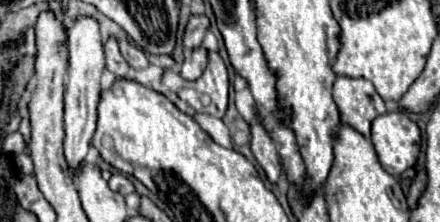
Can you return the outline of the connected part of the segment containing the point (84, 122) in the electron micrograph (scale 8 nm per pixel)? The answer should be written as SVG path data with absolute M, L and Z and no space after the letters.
M82 16L74 22L74 26L68 30L68 48L70 48L70 64L68 64L68 84L64 92L64 152L68 164L76 170L88 152L90 140L96 130L96 118L98 118L98 102L100 102L100 76L104 70L104 48L100 42L100 30L98 22L94 18Z

